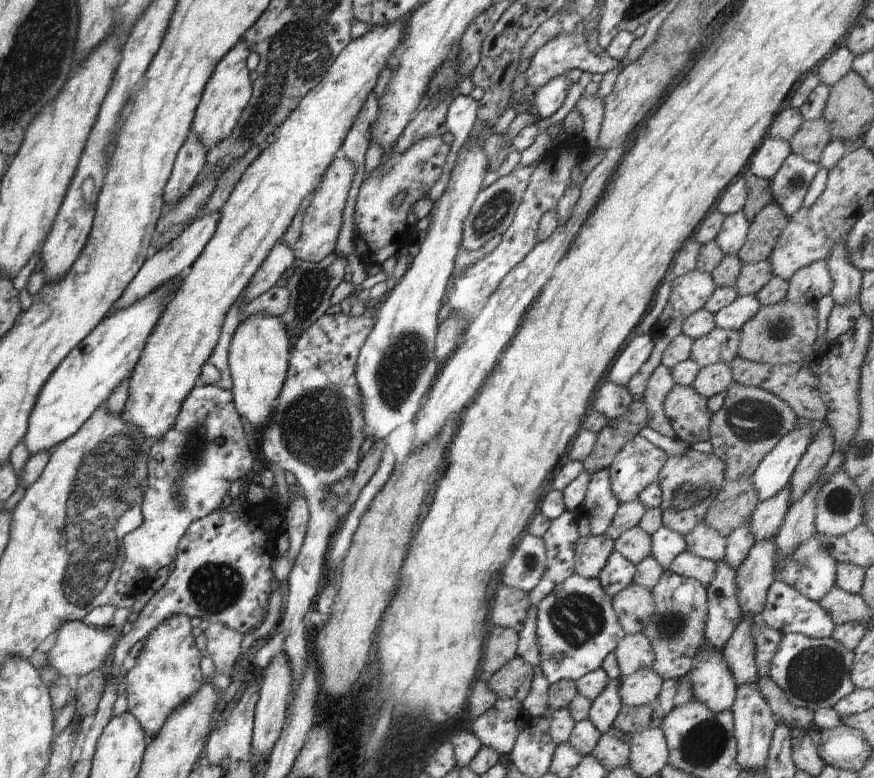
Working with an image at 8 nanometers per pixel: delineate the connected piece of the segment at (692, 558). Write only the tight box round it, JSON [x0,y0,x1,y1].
[668,551,716,588]

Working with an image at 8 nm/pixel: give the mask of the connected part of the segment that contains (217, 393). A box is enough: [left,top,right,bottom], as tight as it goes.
[115,385,254,597]

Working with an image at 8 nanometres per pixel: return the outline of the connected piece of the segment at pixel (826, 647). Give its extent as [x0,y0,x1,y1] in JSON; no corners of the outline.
[769,633,856,714]

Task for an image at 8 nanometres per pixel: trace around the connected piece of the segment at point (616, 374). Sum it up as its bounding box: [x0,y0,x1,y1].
[608,334,654,387]

